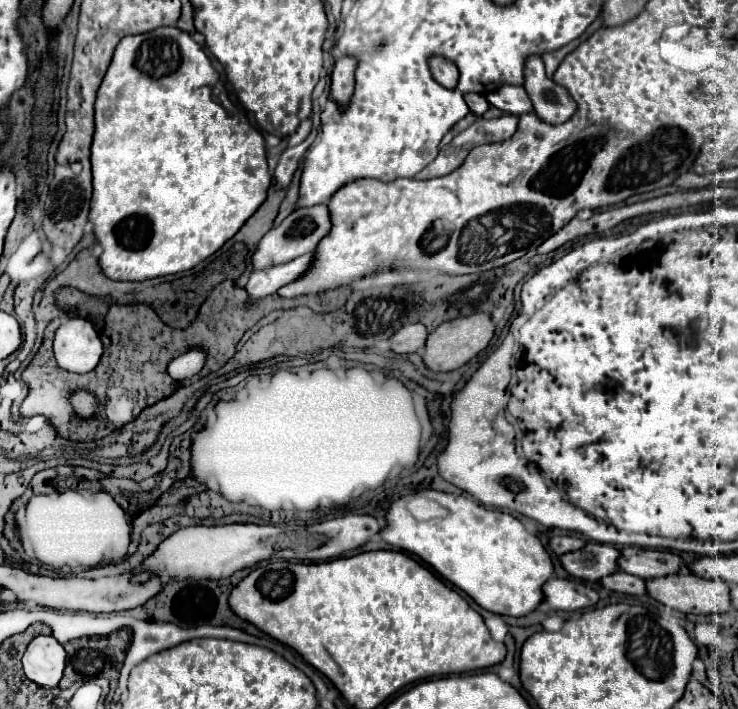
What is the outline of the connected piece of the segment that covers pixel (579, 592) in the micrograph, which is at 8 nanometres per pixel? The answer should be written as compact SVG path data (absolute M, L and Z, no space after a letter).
M549 578L543 584L543 604L551 606L553 610L579 610L593 606L597 600L599 594L579 580Z

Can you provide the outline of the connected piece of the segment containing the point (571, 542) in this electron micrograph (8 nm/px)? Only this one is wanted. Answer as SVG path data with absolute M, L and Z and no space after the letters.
M553 536L549 540L549 548L559 556L559 554L565 554L565 552L573 552L573 550L579 550L585 542L581 538L575 538L575 536Z

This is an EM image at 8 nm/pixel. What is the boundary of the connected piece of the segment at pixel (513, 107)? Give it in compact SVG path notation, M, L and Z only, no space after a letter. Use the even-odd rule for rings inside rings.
M503 86L497 92L491 92L487 96L487 100L489 100L489 104L497 106L499 110L517 114L517 116L533 110L533 104L523 86Z

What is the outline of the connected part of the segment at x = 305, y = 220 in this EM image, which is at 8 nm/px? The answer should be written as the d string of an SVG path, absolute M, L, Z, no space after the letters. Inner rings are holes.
M319 206L319 208L305 208L299 212L291 212L277 228L271 228L259 242L251 264L253 264L253 272L259 270L267 270L271 266L277 264L285 264L289 260L295 260L297 256L303 256L311 250L315 250L315 244L327 234L329 228L329 220L327 220L327 206Z

